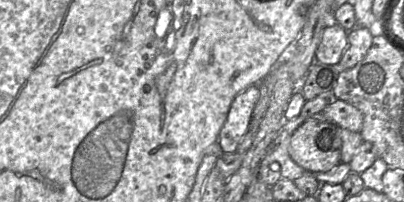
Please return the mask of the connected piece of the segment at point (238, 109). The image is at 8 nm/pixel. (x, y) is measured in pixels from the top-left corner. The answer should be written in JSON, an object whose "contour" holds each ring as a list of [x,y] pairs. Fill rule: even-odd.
{"contour":[[[250,85],[232,101],[217,140],[223,153],[233,153],[237,150],[239,143],[249,129],[252,113],[259,98],[259,86]]]}

